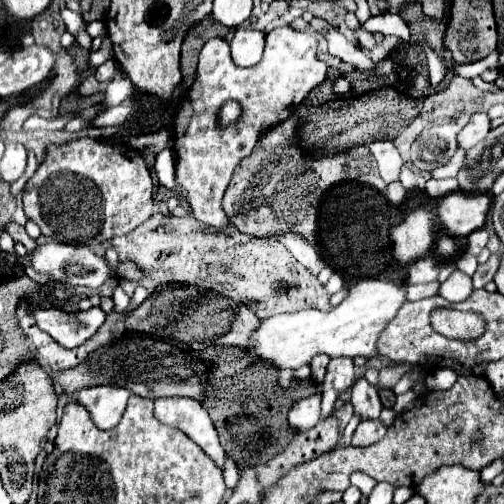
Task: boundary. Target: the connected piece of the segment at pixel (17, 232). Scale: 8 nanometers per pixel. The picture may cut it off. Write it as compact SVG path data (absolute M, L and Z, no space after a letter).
M8 222L8 224L6 224L6 232L8 232L16 242L24 244L24 246L28 248L28 252L34 252L34 248L38 246L36 240L32 240L32 238L26 234L24 226L18 226L18 224L14 224L14 222Z

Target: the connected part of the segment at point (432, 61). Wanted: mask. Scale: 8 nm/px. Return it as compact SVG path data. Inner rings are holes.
M422 44L420 46L422 52L426 54L426 62L428 62L428 76L430 76L430 84L434 86L434 90L440 90L442 80L448 74L448 64L442 60L442 56L438 52L434 52L430 46Z

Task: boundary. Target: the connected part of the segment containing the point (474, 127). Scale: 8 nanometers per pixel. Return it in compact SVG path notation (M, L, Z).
M475 112L471 115L470 120L462 132L458 134L458 146L468 150L472 148L476 142L480 142L482 138L486 138L490 131L490 119L487 113Z

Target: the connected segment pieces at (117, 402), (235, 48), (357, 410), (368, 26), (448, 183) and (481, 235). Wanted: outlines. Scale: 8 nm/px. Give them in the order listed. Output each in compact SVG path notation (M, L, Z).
M94 386L94 388L84 388L78 392L78 402L86 406L92 422L100 430L110 430L114 428L126 408L130 392L126 388L116 388L116 386Z
M238 28L232 42L232 60L236 66L250 68L260 62L264 50L264 34L258 30L242 30Z
M360 378L352 386L350 402L354 406L354 414L360 416L360 420L376 420L380 416L382 404L378 398L378 390L366 382L366 378Z
M380 14L370 18L364 26L364 30L368 32L380 32L380 34L394 34L400 38L400 42L404 44L418 44L416 38L412 38L408 24L398 16L398 14Z
M446 178L446 180L428 180L426 182L426 192L428 196L432 198L442 198L442 196L448 196L452 192L458 190L458 182L456 178Z
M484 228L476 230L468 236L468 245L466 251L474 256L478 256L488 244L488 232Z

